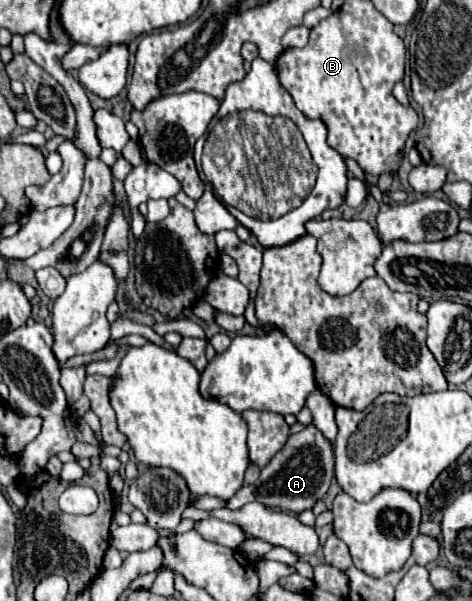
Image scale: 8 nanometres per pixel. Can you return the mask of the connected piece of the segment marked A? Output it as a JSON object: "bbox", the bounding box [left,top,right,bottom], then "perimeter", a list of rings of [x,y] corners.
{"bbox":[227,424,333,512],"perimeter":[[[309,424],[299,434],[291,434],[287,444],[271,458],[267,468],[261,470],[255,488],[239,488],[231,500],[227,500],[227,508],[235,510],[247,502],[261,502],[267,508],[281,508],[289,512],[303,512],[311,510],[317,500],[329,488],[333,478],[333,446],[327,444],[325,436]]]}

